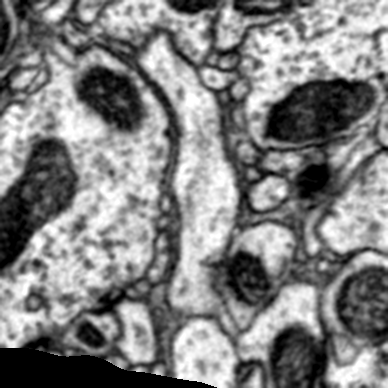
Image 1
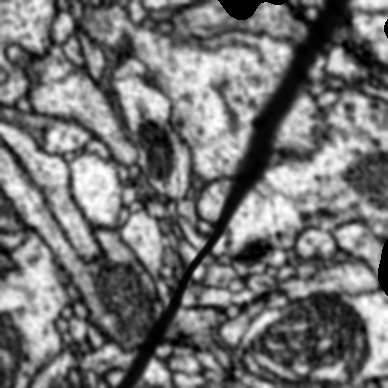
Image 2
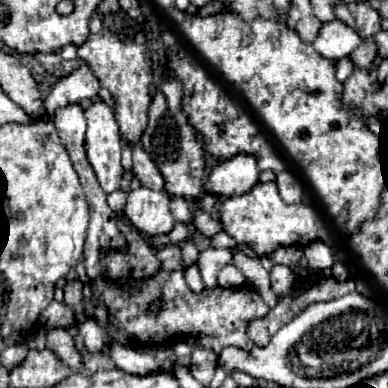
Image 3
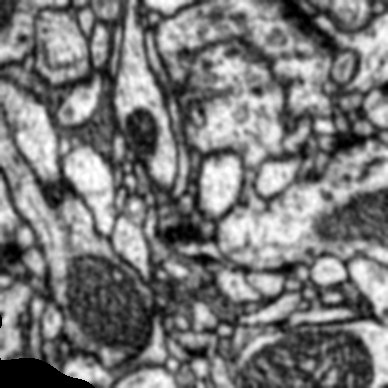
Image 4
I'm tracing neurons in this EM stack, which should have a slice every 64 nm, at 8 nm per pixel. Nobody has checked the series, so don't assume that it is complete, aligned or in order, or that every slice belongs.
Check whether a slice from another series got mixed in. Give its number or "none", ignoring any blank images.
1

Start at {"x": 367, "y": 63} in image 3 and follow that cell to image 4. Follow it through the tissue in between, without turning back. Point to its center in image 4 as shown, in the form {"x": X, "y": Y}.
{"x": 344, "y": 68}

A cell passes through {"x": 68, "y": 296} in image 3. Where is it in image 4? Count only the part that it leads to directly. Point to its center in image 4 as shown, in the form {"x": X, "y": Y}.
{"x": 51, "y": 319}

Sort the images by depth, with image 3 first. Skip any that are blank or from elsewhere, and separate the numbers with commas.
3, 2, 4

